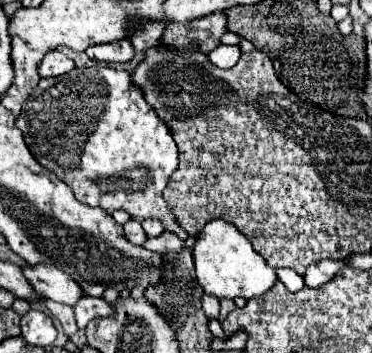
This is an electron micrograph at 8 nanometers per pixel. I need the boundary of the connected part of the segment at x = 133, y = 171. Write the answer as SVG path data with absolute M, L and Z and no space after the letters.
M108 66L74 68L56 78L42 78L22 104L22 114L18 116L16 126L20 128L34 158L68 184L76 200L82 204L100 206L106 214L126 210L132 218L156 218L180 240L188 240L188 234L184 234L178 226L172 210L162 197L170 174L178 168L176 142L166 124L156 116L154 108L146 104L144 92L134 86L132 76L126 70L114 70Z

